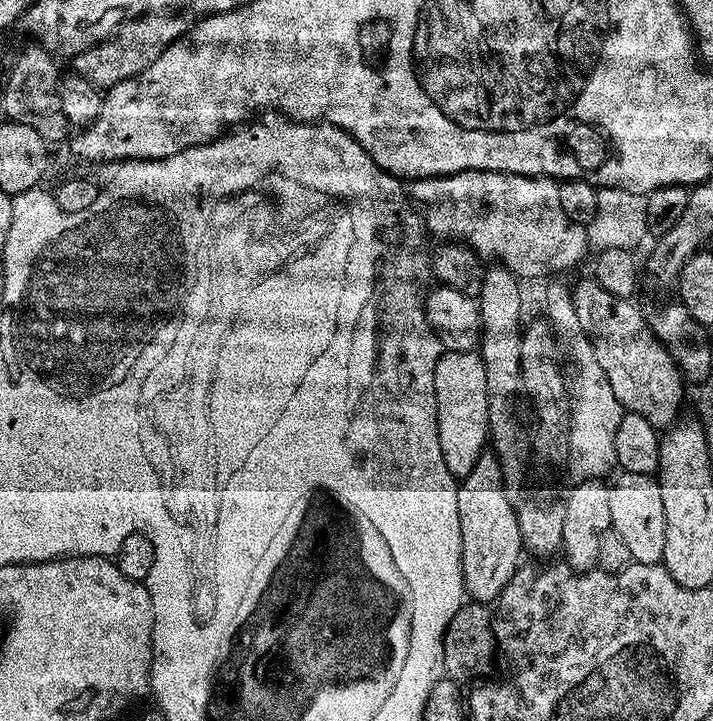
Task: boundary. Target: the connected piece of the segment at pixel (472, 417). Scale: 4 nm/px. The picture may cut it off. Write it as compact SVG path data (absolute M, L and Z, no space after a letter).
M445 351L434 370L434 390L442 458L446 458L446 470L452 476L463 478L474 470L474 462L485 455L489 443L486 366L481 357L475 351Z

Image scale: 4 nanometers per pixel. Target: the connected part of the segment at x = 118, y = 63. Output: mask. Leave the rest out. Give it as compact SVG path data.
M149 12L147 16L138 16L134 20L127 20L121 24L111 37L96 44L90 50L82 50L77 56L71 57L71 71L75 75L86 78L95 88L107 90L113 88L118 82L126 78L134 78L154 58L158 58L170 47L175 40L185 35L185 17L180 14L169 14L168 12Z

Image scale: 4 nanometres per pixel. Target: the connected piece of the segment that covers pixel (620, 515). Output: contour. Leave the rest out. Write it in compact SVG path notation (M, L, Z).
M624 472L610 484L610 518L612 531L626 542L633 561L658 564L663 561L666 546L666 514L662 510L662 490L655 475L643 476Z

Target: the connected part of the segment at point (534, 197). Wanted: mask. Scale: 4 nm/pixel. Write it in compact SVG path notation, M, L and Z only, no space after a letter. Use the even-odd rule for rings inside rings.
M455 172L449 176L425 176L418 180L411 181L410 196L417 205L425 204L428 207L428 220L426 216L426 228L437 236L440 242L463 242L472 248L484 262L499 262L508 268L517 278L524 276L544 276L547 272L564 272L567 268L572 268L580 259L584 252L589 251L588 233L585 225L576 224L570 218L566 218L562 210L562 202L558 199L560 184L551 176L519 176L509 172Z

